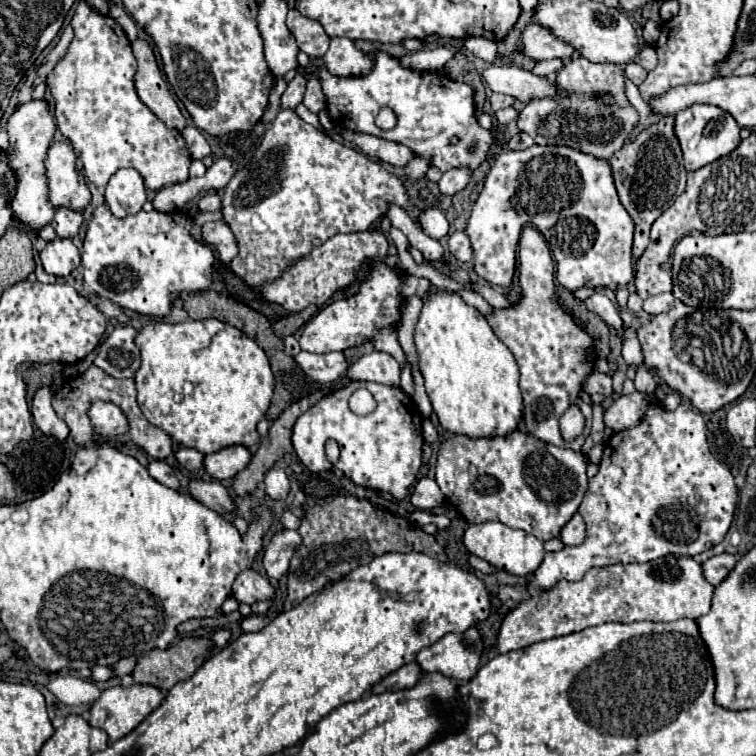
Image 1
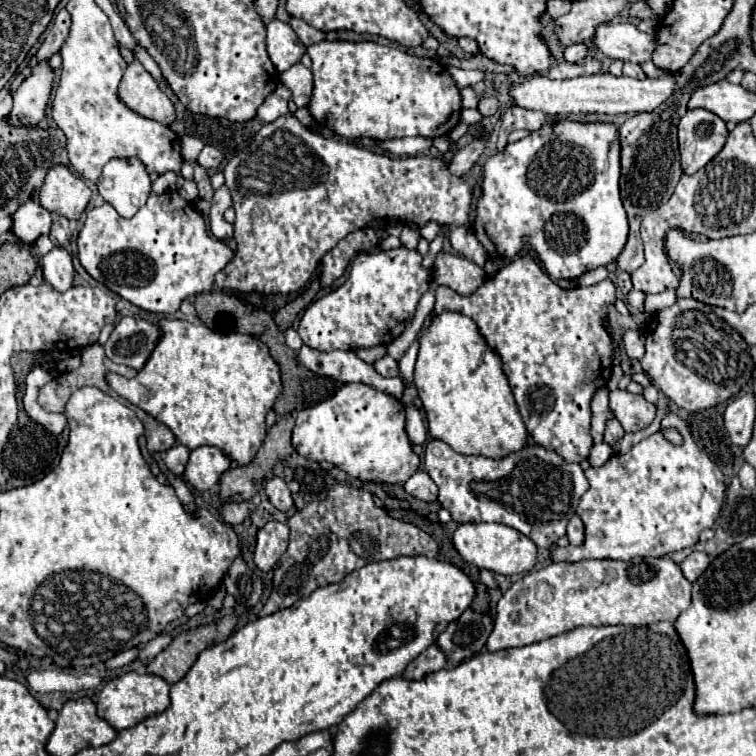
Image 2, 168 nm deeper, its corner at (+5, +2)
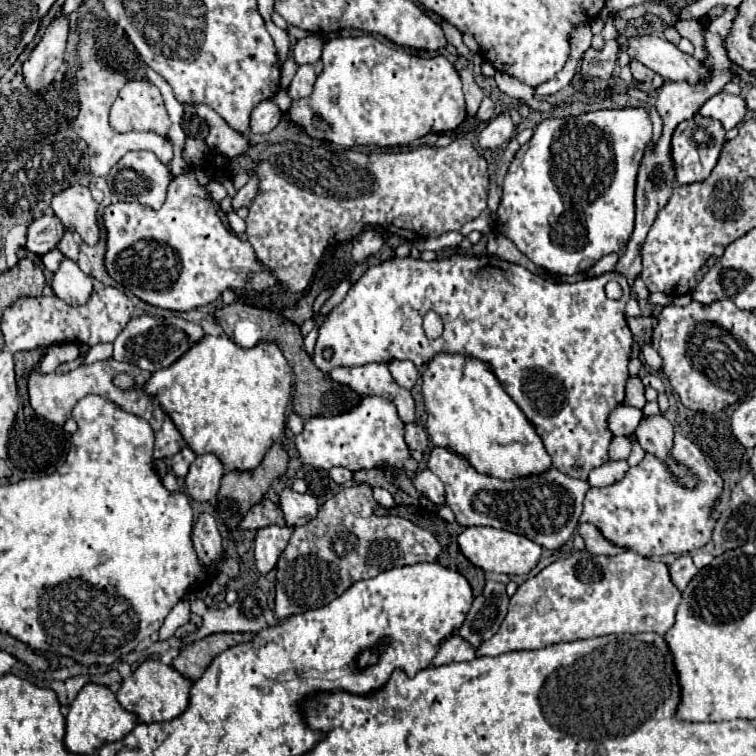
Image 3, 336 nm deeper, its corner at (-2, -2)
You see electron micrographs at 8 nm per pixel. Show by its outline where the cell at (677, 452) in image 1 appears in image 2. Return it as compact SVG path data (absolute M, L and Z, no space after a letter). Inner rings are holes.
M667 414L661 420L663 428L677 428L683 436L681 446L673 446L663 438L661 432L651 434L639 444L631 446L629 452L615 452L601 468L585 470L589 490L581 496L576 514L585 524L585 540L581 546L567 546L551 550L553 562L581 562L587 558L609 558L609 560L631 560L635 556L667 556L671 552L693 546L705 528L711 528L725 502L725 476L721 468L697 448L685 420L677 414Z

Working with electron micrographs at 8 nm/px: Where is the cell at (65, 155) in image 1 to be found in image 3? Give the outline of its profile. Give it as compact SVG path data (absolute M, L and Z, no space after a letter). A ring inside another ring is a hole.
M68 186L52 198L52 210L62 220L62 224L76 232L88 246L98 244L98 202L92 198L86 186Z

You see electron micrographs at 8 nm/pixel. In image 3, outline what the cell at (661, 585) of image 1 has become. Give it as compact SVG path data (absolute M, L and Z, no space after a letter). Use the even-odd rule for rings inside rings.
M580 550L570 554L568 558L552 562L516 590L516 594L510 598L508 616L504 618L500 630L490 640L478 646L476 656L498 656L510 650L540 650L560 642L574 642L620 632L664 634L672 628L678 604L680 590L676 590L676 586L672 584L666 564L640 556L634 550L624 550L616 556L596 556L588 550Z

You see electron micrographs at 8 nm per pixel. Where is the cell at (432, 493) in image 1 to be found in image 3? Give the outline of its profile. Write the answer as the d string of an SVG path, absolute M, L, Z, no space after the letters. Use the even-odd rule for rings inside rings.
M428 468L426 470L420 470L416 476L414 476L414 486L416 490L420 490L428 500L432 500L434 504L442 506L446 502L444 498L444 484L440 482L440 478L430 472Z

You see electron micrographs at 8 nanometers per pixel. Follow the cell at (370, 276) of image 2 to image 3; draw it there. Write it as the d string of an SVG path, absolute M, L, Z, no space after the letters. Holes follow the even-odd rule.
M456 254L456 256L450 256L450 258L442 258L442 260L432 260L432 262L424 262L424 260L416 260L416 258L392 258L392 260L386 260L378 266L370 266L366 270L366 274L350 288L348 296L342 300L340 306L336 306L326 322L322 324L320 328L320 334L318 334L318 342L316 342L316 348L312 352L312 362L324 372L324 374L330 374L334 368L340 368L340 366L364 366L364 364L370 364L370 362L380 362L380 364L388 364L392 360L410 360L414 362L416 366L424 366L430 362L430 358L434 358L436 354L440 352L450 352L450 354L464 354L464 356L474 356L482 362L488 362L490 370L494 372L494 376L498 378L498 382L502 384L502 388L510 394L510 398L520 406L520 410L526 414L526 418L534 424L538 436L542 438L548 454L552 456L552 466L572 478L578 478L578 480L586 480L588 478L588 472L592 468L598 468L598 466L604 466L608 462L608 444L612 440L612 432L608 428L608 416L614 408L618 408L622 402L624 402L624 386L628 382L628 360L630 360L630 350L632 350L632 332L626 324L626 316L624 316L624 306L626 302L630 300L630 286L626 282L626 278L618 272L606 272L602 276L596 276L596 278L584 278L584 280L578 280L570 286L558 286L558 282L550 282L538 274L532 274L530 270L522 268L522 266L516 266L512 262L506 262L506 260L500 260L496 256L490 256L490 254L484 254L484 256L464 256L464 254ZM610 280L616 280L620 282L620 286L624 288L624 296L620 300L610 300L606 298L604 294L604 286L606 282ZM434 310L436 314L440 314L442 322L444 322L444 332L440 338L436 340L428 340L424 336L424 330L422 330L422 318L426 312ZM330 346L334 348L334 356L332 360L324 360L322 358L322 350Z

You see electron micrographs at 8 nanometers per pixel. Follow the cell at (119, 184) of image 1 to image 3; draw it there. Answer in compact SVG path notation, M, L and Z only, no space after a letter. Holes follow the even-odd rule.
M128 152L122 156L122 160L110 170L110 174L106 176L112 194L116 196L116 200L122 202L140 202L146 206L152 206L154 210L158 210L164 200L166 200L166 190L170 184L170 168L166 164L162 164L156 154L152 152Z

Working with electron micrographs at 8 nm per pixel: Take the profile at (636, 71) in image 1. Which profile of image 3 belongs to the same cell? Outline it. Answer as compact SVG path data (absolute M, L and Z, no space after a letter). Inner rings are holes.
M634 60L632 62L632 76L638 80L638 82L650 82L654 78L654 72L650 68L646 68L642 62Z

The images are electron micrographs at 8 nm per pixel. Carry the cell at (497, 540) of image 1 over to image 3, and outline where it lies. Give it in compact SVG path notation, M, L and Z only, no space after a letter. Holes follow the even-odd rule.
M472 526L472 528L466 528L460 536L458 536L458 544L460 544L460 550L462 554L478 568L482 568L484 572L498 572L498 574L508 574L508 576L514 576L514 574L528 574L538 558L540 558L540 552L542 548L528 540L526 536L520 536L520 534L512 534L508 530L496 530L496 528L486 528L486 526Z

